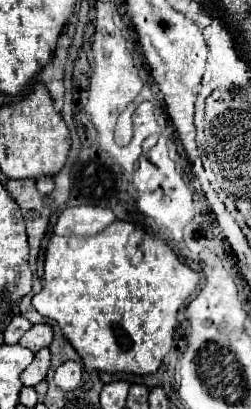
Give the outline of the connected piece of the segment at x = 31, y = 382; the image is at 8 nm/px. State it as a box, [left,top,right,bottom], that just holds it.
[20,348,50,386]

